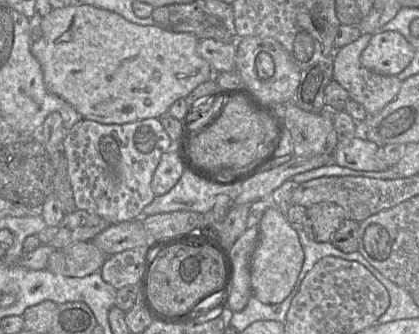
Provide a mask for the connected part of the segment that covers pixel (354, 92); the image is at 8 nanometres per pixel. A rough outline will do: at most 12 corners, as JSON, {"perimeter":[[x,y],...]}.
{"perimeter":[[373,34],[333,52],[336,80],[368,115],[381,111],[403,81],[365,68]]}

